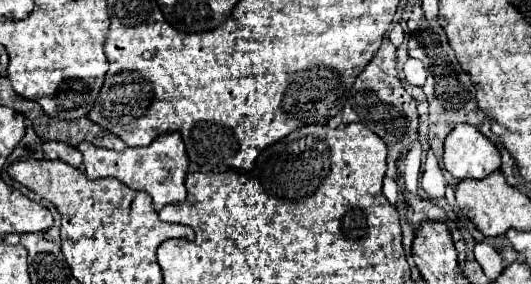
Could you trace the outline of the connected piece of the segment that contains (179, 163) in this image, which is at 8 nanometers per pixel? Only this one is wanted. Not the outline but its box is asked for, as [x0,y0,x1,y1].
[80,133,188,207]

